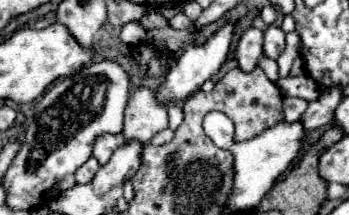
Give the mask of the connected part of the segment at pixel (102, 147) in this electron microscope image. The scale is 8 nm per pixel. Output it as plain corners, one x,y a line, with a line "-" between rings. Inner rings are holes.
104,133
104,135
98,135
92,143
92,155
100,161
100,165
108,163
108,159
112,157
112,153
124,143
124,139
120,139
120,135
110,135
110,133

